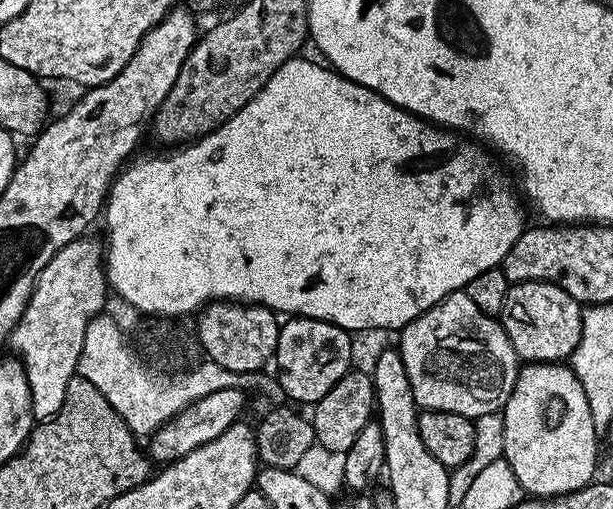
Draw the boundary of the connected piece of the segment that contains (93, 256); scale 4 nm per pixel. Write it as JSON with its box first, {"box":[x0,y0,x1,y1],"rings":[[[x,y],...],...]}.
{"box":[23,237,110,421],"rings":[[[81,237],[70,241],[42,269],[36,279],[36,288],[28,298],[24,310],[23,326],[28,326],[24,335],[24,355],[27,366],[30,368],[30,382],[32,385],[32,417],[33,420],[43,421],[50,419],[62,409],[62,401],[66,401],[66,385],[70,385],[72,376],[77,374],[76,366],[86,341],[86,329],[93,317],[105,310],[104,302],[110,296],[108,277],[106,274],[106,251],[96,239]]]}

